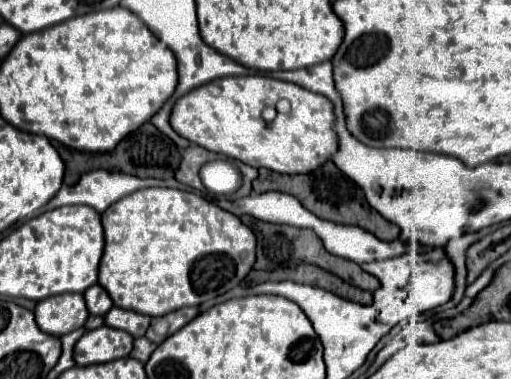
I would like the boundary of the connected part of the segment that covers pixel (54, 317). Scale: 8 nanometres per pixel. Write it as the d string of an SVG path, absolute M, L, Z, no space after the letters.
M55 295L39 301L35 307L37 325L41 331L55 337L63 337L65 333L83 327L87 317L89 311L83 295Z

